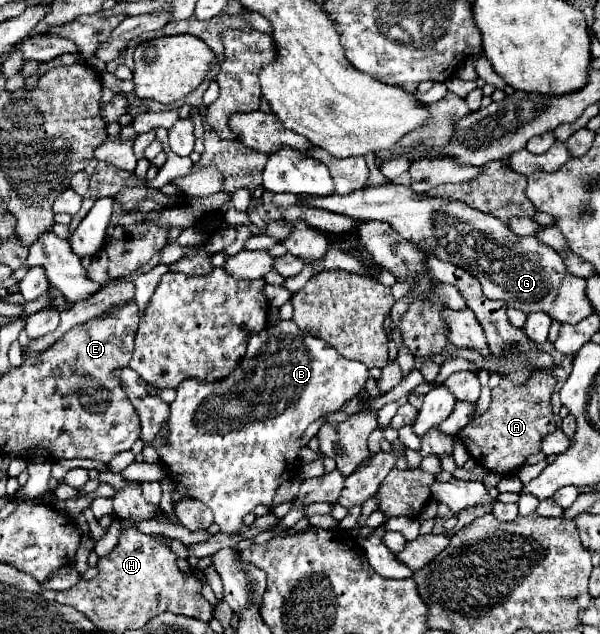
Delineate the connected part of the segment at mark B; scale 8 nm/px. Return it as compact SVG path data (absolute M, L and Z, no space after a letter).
M293 320L279 322L251 336L243 364L225 380L215 384L183 380L183 384L179 384L177 398L171 404L169 444L155 444L155 450L169 476L177 484L187 486L193 498L213 510L215 524L219 524L221 532L235 534L243 528L245 514L257 504L265 504L271 510L277 488L285 480L295 478L299 468L297 452L301 450L299 440L305 428L321 416L341 410L345 402L365 388L367 378L369 370L365 364L339 356L339 352L319 338L305 336Z

